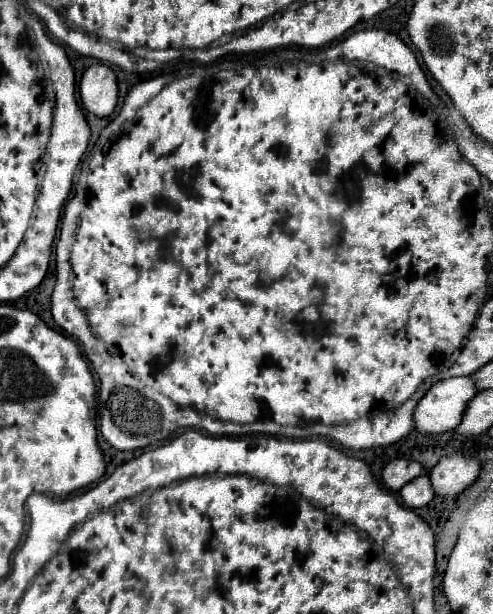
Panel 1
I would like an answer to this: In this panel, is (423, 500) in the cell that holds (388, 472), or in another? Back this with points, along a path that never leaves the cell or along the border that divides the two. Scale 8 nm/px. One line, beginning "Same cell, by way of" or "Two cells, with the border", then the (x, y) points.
Two cells, with the border (397, 494), (405, 484), (411, 483), (411, 480), (414, 480), (415, 478), (417, 478), (417, 476), (422, 476), (426, 473)

